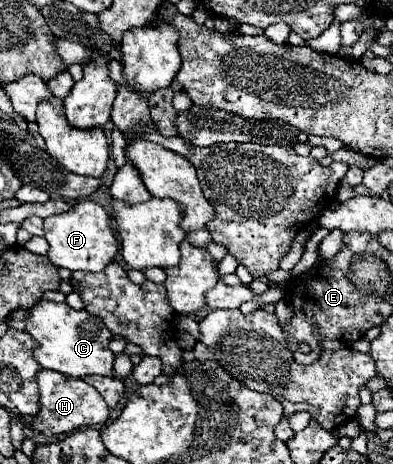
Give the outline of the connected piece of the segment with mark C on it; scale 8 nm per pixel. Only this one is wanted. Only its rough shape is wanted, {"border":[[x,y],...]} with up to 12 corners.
{"border":[[41,300],[25,330],[43,368],[115,378],[111,332],[87,310]]}

